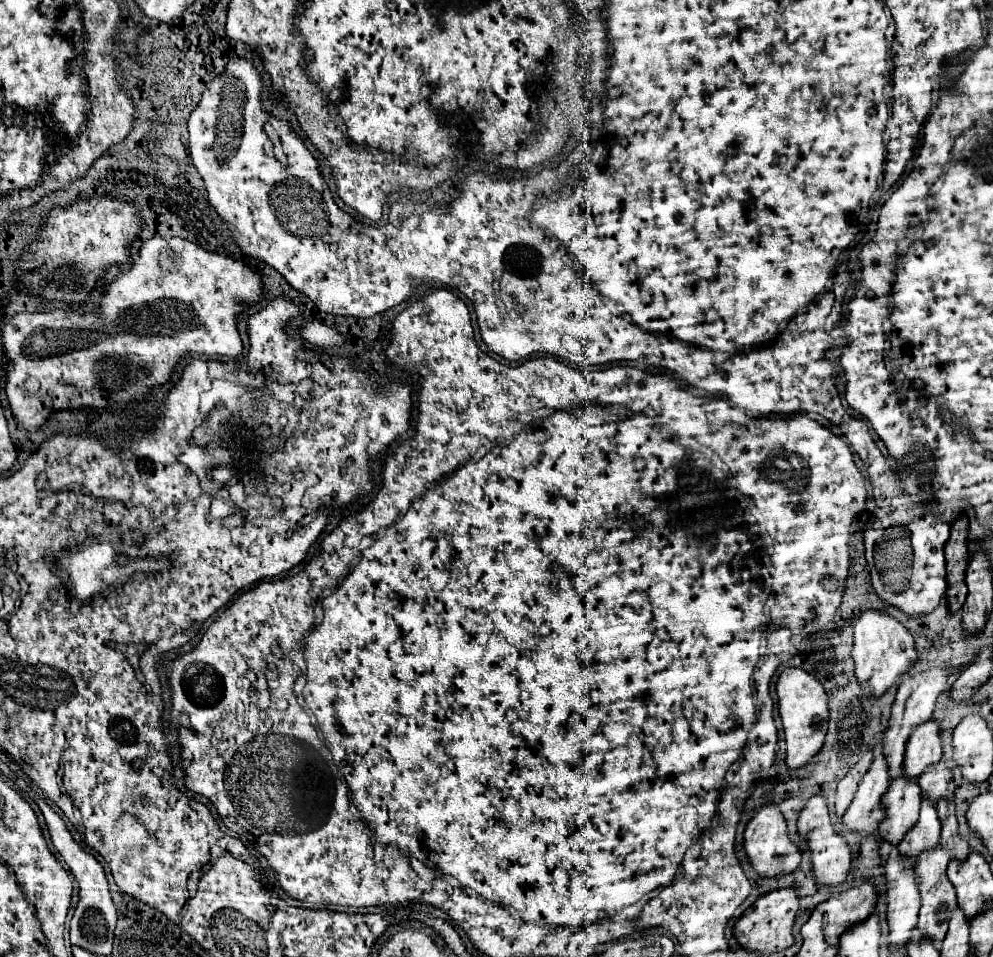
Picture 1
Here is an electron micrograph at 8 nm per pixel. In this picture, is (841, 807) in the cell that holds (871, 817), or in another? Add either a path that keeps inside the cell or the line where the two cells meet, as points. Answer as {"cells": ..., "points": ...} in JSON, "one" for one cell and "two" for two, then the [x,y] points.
{"cells":"two","points":[[842,824],[844,814],[854,801],[863,775],[866,775],[871,763],[873,763],[873,751]]}

